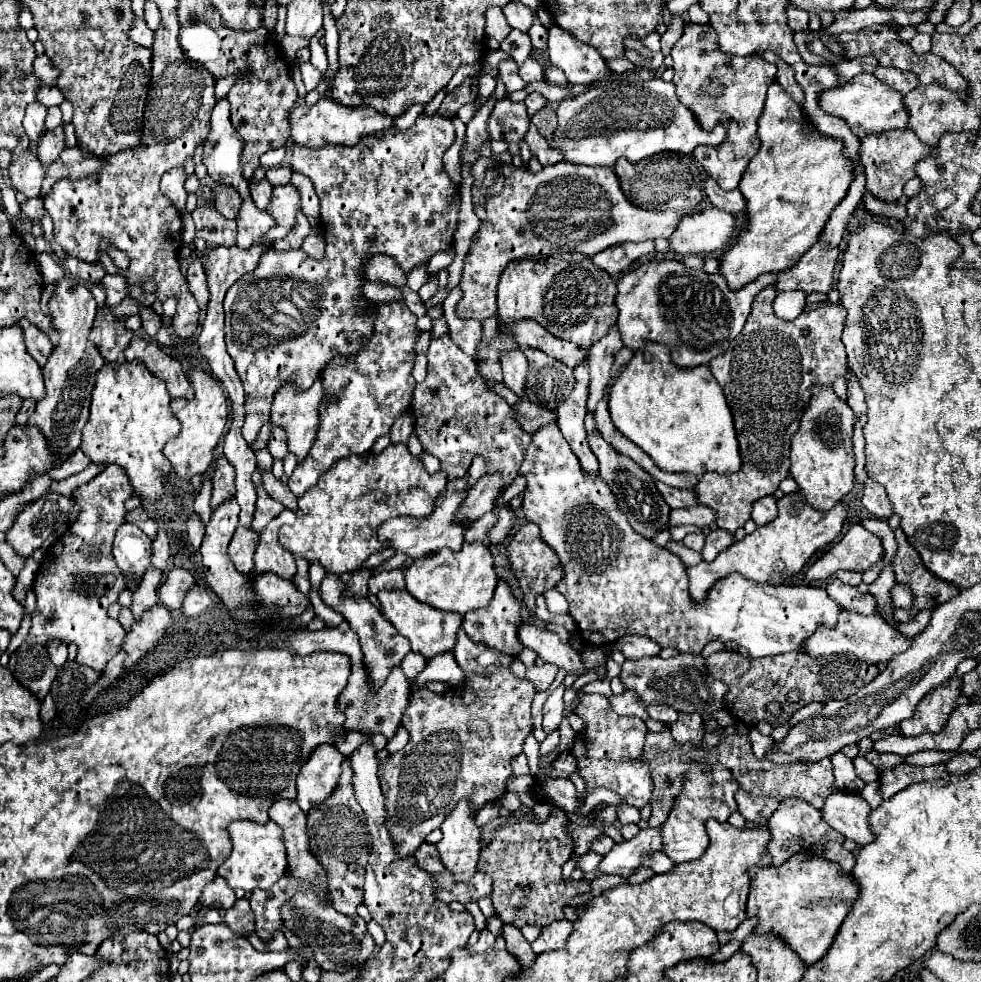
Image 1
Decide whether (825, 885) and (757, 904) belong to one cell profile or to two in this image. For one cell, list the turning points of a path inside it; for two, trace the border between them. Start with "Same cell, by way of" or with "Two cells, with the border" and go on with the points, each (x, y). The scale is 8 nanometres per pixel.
Same cell, by way of (791, 891)

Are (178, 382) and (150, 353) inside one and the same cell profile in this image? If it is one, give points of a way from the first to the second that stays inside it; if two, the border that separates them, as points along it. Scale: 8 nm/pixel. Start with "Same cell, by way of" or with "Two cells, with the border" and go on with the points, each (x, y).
Same cell, by way of (165, 366)

